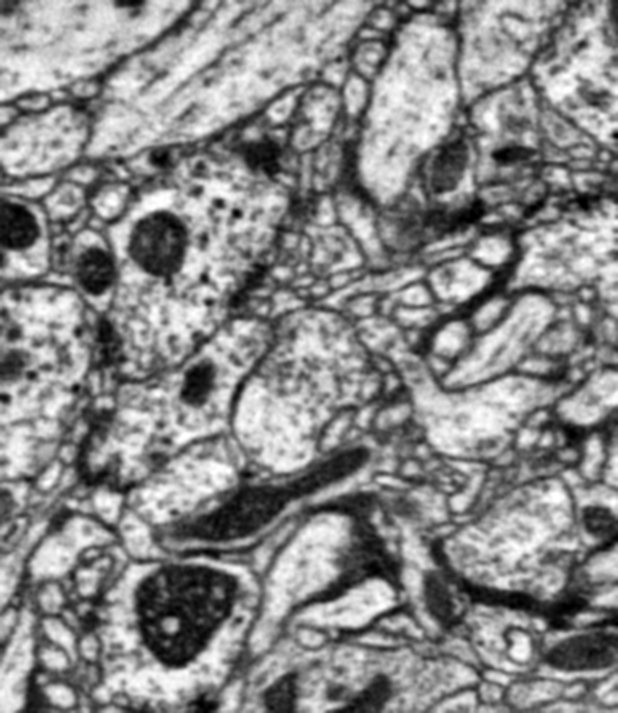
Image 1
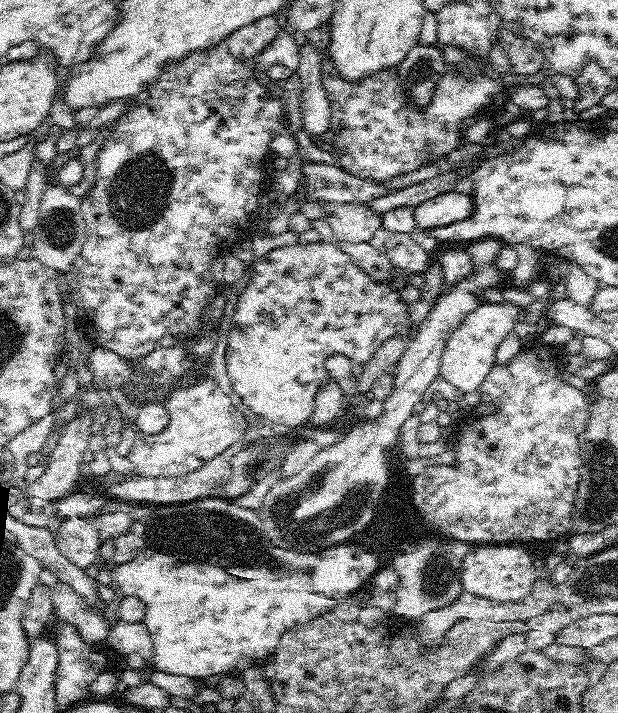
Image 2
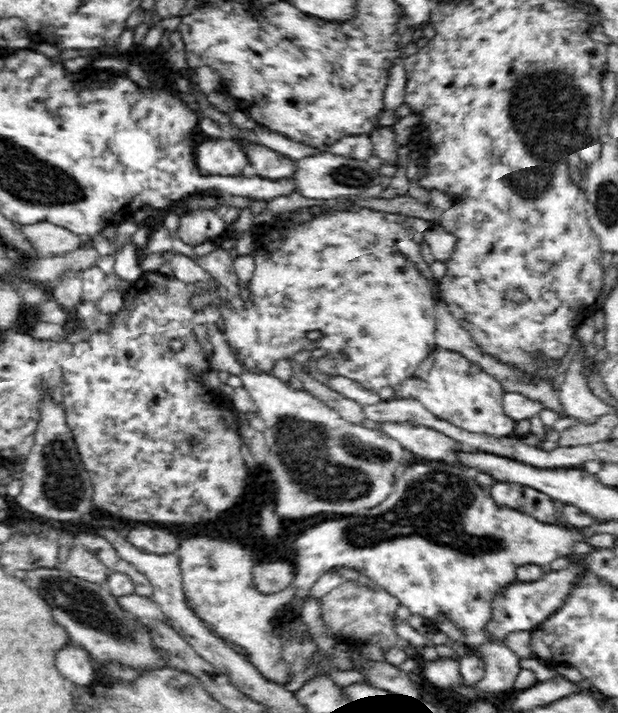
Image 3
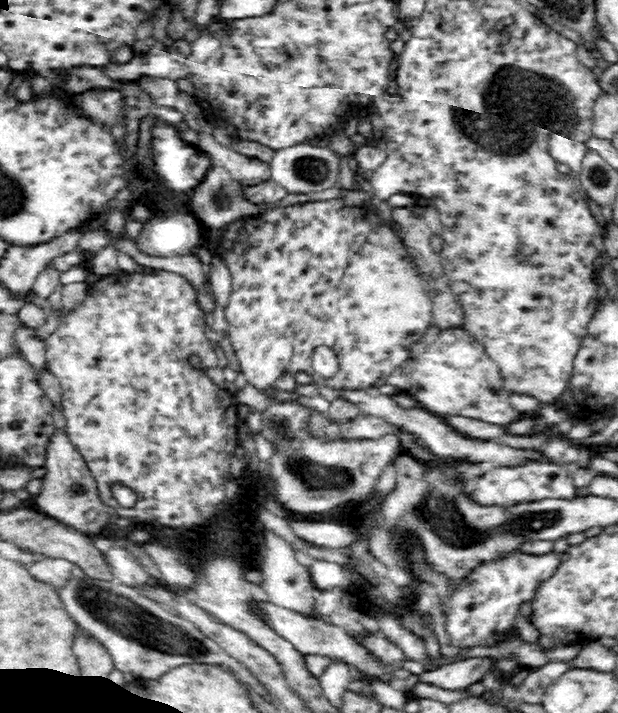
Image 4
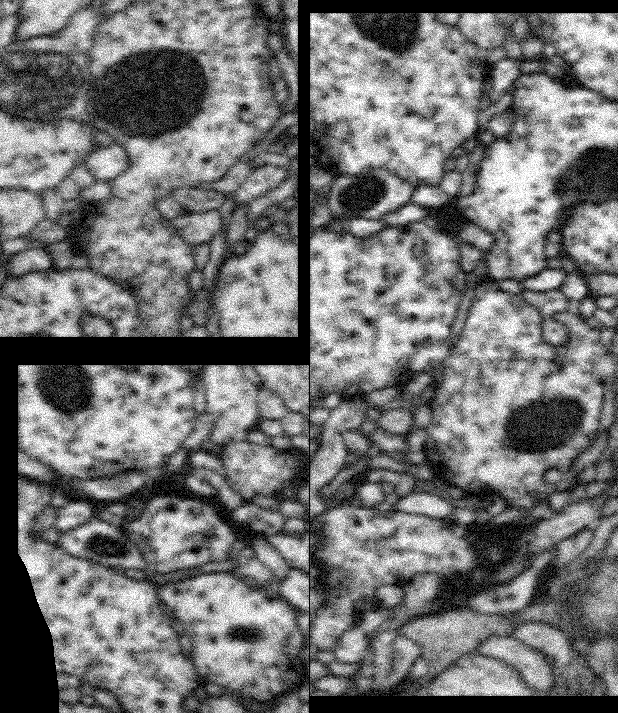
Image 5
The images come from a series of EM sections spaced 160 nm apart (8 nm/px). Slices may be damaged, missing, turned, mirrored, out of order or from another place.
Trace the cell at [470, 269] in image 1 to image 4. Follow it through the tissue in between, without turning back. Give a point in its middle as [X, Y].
[180, 168]

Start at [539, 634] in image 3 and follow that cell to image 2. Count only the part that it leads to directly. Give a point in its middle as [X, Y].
[80, 665]

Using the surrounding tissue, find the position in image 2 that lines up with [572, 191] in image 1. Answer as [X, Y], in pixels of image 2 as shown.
[535, 116]

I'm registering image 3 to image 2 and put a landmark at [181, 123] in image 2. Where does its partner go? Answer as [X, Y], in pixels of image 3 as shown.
[516, 68]

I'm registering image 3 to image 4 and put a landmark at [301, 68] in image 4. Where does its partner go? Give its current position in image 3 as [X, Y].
[304, 57]

